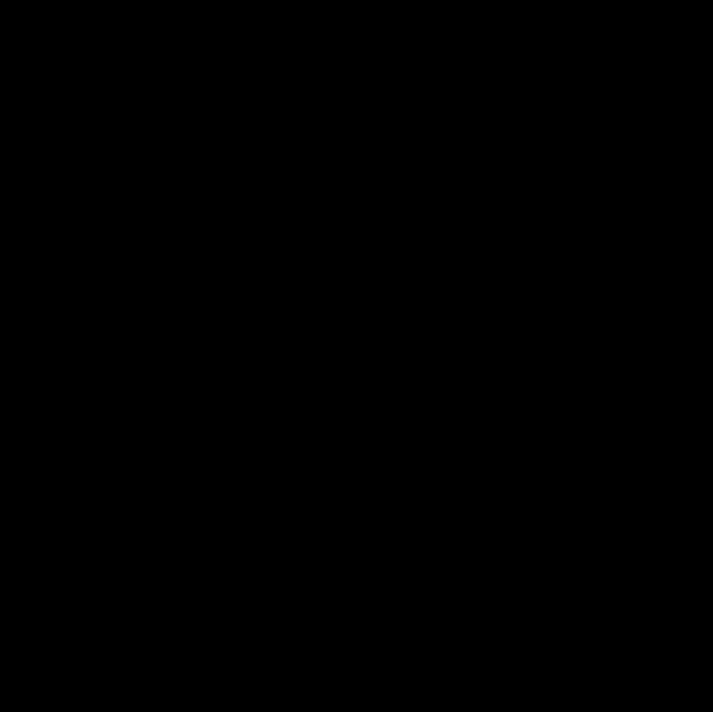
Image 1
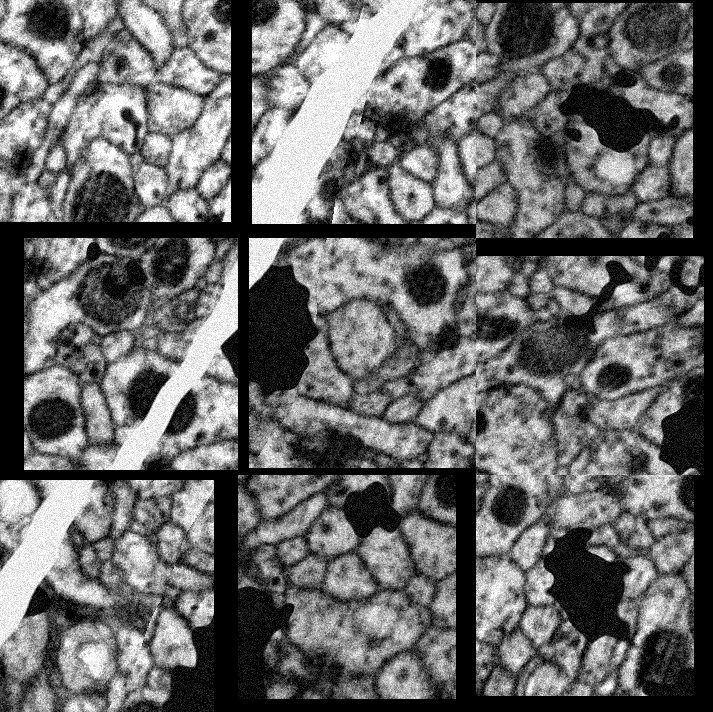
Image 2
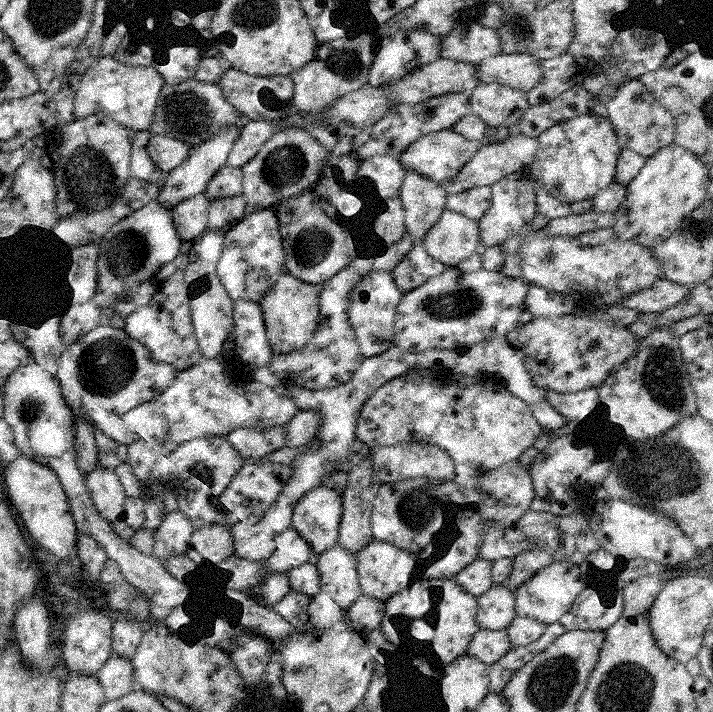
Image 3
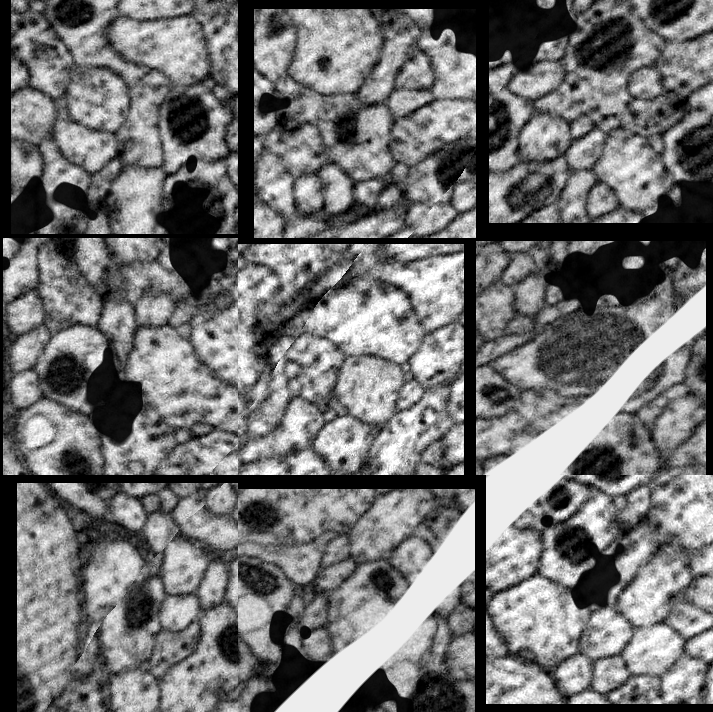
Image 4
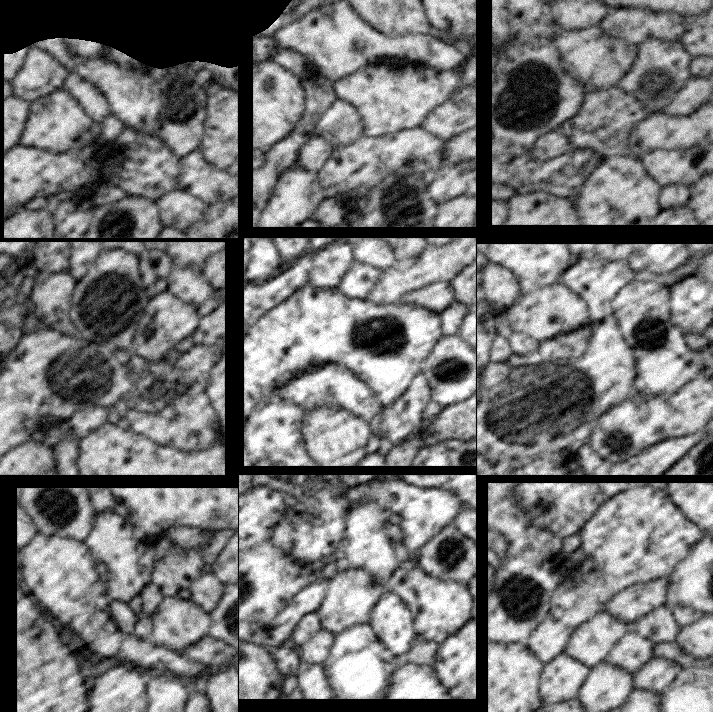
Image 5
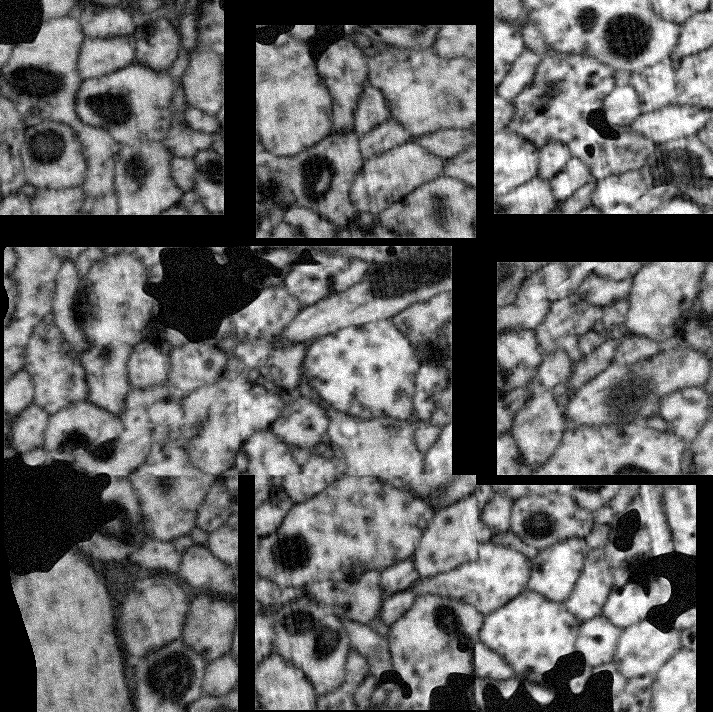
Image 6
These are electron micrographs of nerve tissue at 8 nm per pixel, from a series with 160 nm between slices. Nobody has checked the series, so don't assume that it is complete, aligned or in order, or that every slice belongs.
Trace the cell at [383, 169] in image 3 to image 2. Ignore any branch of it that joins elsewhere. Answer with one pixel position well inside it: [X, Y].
[422, 162]

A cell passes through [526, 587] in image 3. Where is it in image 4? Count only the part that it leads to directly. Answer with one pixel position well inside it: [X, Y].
[686, 621]

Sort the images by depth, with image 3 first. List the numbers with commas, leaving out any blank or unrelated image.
3, 2, 5, 4, 6

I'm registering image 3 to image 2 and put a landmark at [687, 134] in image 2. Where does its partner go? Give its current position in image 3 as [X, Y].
[670, 143]

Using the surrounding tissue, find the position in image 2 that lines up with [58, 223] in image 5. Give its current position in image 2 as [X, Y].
[45, 117]

